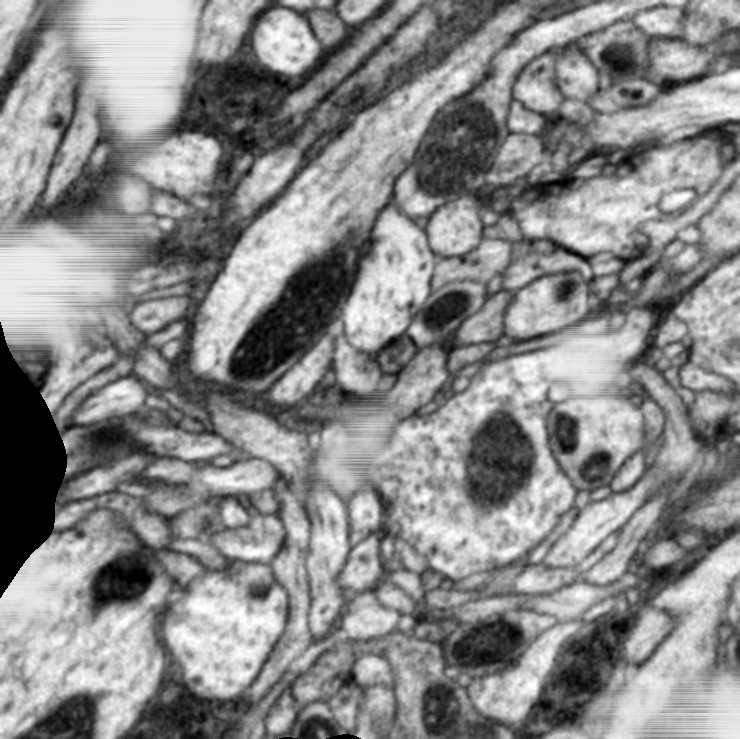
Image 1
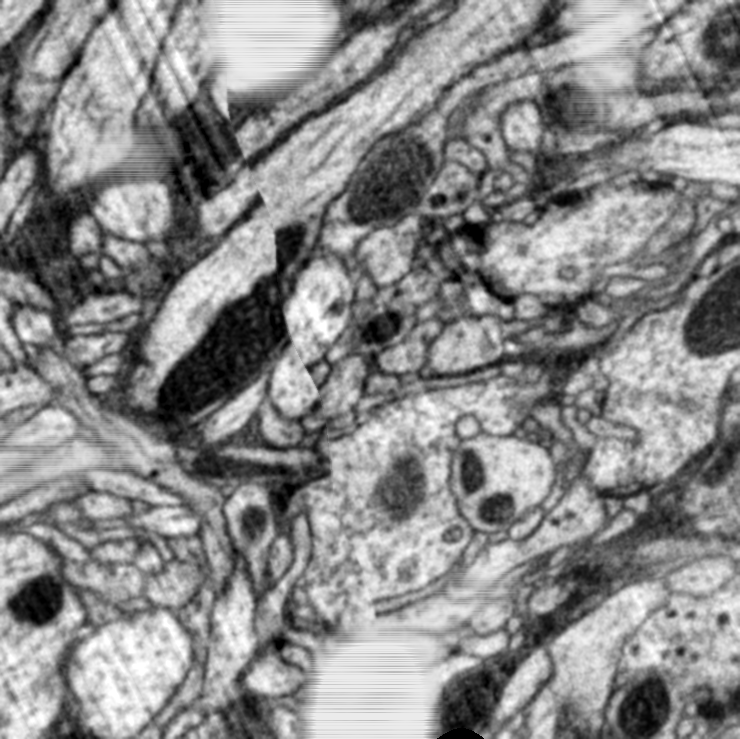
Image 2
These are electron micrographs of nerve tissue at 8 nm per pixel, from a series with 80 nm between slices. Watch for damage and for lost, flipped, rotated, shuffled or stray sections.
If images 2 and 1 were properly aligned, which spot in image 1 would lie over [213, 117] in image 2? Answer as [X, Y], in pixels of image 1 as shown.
[264, 70]

